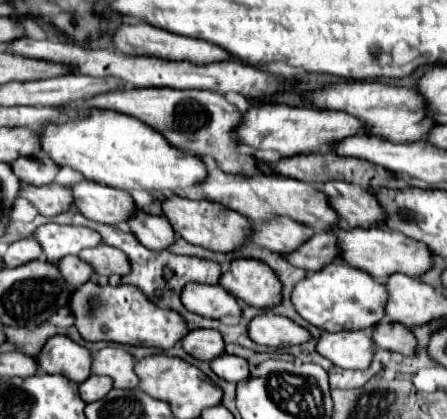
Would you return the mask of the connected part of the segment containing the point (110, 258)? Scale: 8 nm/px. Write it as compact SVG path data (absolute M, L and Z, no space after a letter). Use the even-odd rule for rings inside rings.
M100 243L98 247L92 247L92 249L82 249L78 253L78 257L86 263L90 263L90 267L94 269L96 275L126 275L130 271L130 263L128 263L128 257L116 249L116 247L110 247L110 245L104 245Z

